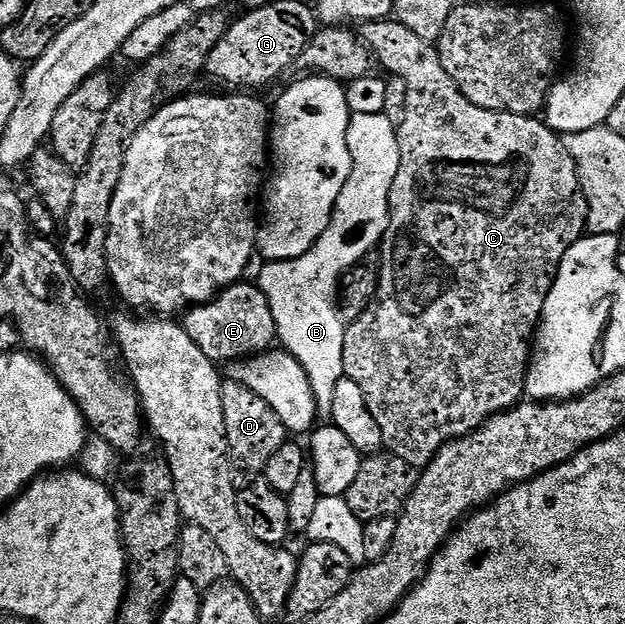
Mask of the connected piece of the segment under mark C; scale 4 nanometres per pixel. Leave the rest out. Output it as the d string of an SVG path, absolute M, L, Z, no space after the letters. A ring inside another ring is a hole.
M386 19L384 21L362 21L359 25L359 36L365 45L372 51L376 62L390 69L388 72L394 77L401 77L407 83L407 115L397 126L397 138L399 139L399 155L401 162L399 163L399 171L395 175L395 182L392 183L391 191L389 192L389 225L385 229L385 233L381 237L379 246L379 256L381 258L381 274L379 275L379 287L377 288L377 300L367 307L367 311L363 311L363 315L359 315L359 319L348 322L345 330L345 342L343 343L343 371L345 376L351 379L351 383L359 383L359 387L363 387L363 395L367 398L367 407L371 410L371 415L375 415L375 423L379 423L379 431L383 431L383 439L385 440L384 448L390 453L399 455L399 459L407 459L407 463L411 463L413 468L420 471L425 466L431 463L434 453L444 447L449 441L454 441L460 437L466 437L469 433L483 425L487 418L494 417L495 414L501 413L505 409L511 409L525 397L525 373L529 370L529 359L535 334L538 325L541 324L541 312L543 311L543 303L547 299L547 295L553 286L555 275L561 266L563 255L567 255L567 251L573 246L579 238L586 236L588 223L588 201L585 198L584 191L581 189L580 177L576 173L576 164L573 162L571 155L564 147L562 138L554 133L544 120L538 119L536 116L524 117L523 115L515 115L514 113L496 113L490 109L480 109L475 103L471 103L471 99L467 99L467 95L463 95L463 91L459 91L459 87L451 79L451 75L447 75L447 71L441 62L440 48L434 42L422 39L421 36L415 35L415 31L403 27L403 23L399 23L396 19Z

